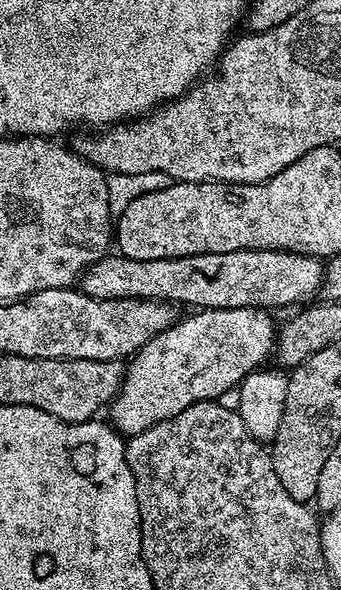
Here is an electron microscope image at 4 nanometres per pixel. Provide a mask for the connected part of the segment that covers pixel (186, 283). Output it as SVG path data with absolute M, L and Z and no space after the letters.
M234 251L233 253L201 253L200 255L190 255L189 257L169 257L168 259L158 259L157 261L137 261L118 253L108 253L101 261L93 264L89 270L84 271L79 277L78 290L83 291L89 297L98 299L161 299L176 305L188 303L191 309L241 309L249 307L252 309L272 309L271 307L291 307L306 304L314 300L320 294L323 286L324 264L316 259L314 255L298 255L292 251Z

